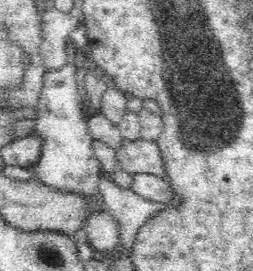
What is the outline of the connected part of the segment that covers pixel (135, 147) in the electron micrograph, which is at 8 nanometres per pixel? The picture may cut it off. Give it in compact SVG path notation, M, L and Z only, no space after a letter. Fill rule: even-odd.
M142 138L123 140L121 146L115 150L122 171L132 175L150 173L163 180L168 177L158 142L151 142Z

